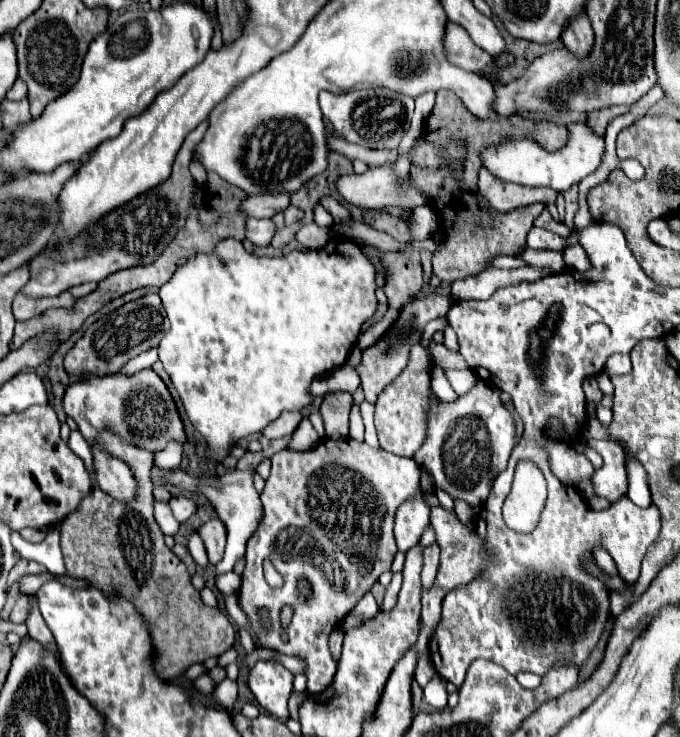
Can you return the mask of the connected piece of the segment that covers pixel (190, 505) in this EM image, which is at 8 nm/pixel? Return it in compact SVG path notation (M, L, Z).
M172 497L170 501L168 501L168 505L170 505L170 509L172 509L172 515L176 517L176 521L180 521L180 523L184 523L194 511L196 511L196 503L194 501L190 501L190 499L186 499L186 497Z

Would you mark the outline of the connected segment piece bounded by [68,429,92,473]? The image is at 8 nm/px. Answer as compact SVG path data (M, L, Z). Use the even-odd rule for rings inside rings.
M70 431L70 439L68 439L68 447L80 455L80 459L84 459L84 463L88 463L88 471L92 473L92 453L90 453L90 447L88 443L84 441L84 437L80 435L80 431Z

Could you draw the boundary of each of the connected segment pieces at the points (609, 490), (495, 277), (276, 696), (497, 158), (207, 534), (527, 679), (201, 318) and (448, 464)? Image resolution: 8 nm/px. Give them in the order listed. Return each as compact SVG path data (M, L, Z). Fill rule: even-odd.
M588 439L588 447L598 451L604 457L604 465L596 469L591 477L595 493L616 501L626 495L626 467L624 467L624 449L608 439Z
M488 267L474 277L464 277L462 281L460 279L454 281L452 289L456 299L488 299L502 285L518 283L526 279L540 279L550 273L552 273L550 269L538 269L538 267L524 267L524 269L512 269L512 271Z
M256 661L250 669L250 691L258 705L274 717L288 721L288 697L292 693L294 675L274 661Z
M572 123L568 125L568 129L570 129L570 141L566 147L562 147L556 153L544 151L532 139L514 139L514 141L500 143L498 147L486 149L482 155L484 167L502 181L514 181L520 185L530 185L530 187L544 185L562 193L570 189L572 185L578 185L592 171L596 171L604 153L604 139L590 133L584 123Z
M212 517L210 521L206 521L200 529L198 529L204 545L206 545L206 551L208 551L208 557L210 557L210 563L216 565L222 557L224 557L224 547L226 547L226 527L222 523L222 519L218 517Z
M518 673L516 679L524 689L536 689L540 685L540 677L534 673Z
M338 235L330 237L330 241L326 243L326 247L316 249L316 251L292 251L290 255L284 257L256 257L252 253L248 253L242 245L242 241L236 239L224 239L216 245L214 253L200 253L196 255L192 261L184 263L182 267L176 269L176 273L172 275L172 279L168 283L162 285L160 289L160 297L162 303L166 307L168 319L172 323L168 335L164 335L164 339L160 341L158 349L160 349L160 361L166 369L166 373L170 375L172 383L176 385L180 399L186 407L188 419L194 423L194 427L204 435L208 449L204 455L204 461L208 463L222 463L222 459L226 459L232 451L232 447L244 439L250 433L258 433L262 431L268 423L272 423L274 419L278 419L278 415L282 411L300 411L306 405L312 403L312 395L308 393L308 387L312 383L312 379L316 379L318 375L330 371L330 369L338 369L344 365L352 345L356 343L356 337L360 333L360 327L366 319L370 319L376 311L376 295L374 295L376 283L374 283L374 265L362 255L360 247L350 243L350 241L340 241Z
M478 381L470 393L462 395L456 403L432 401L428 435L424 445L416 451L414 461L434 477L436 489L476 507L488 499L492 483L504 471L516 443L516 425L500 401L500 389Z

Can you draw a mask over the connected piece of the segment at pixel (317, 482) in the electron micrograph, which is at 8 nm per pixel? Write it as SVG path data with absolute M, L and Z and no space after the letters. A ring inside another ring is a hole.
M322 439L314 449L296 453L296 451L278 451L272 457L272 473L266 479L262 489L262 503L264 503L264 517L256 533L248 539L246 549L246 569L242 575L242 589L240 589L240 605L248 613L248 619L256 631L260 631L260 641L266 647L278 649L280 653L298 657L306 661L306 675L308 675L308 691L322 693L334 679L336 673L336 659L328 647L328 637L332 629L336 629L342 619L356 607L356 603L372 589L378 581L380 573L390 571L392 559L398 551L394 539L394 515L396 509L412 499L420 489L420 467L406 457L398 457L386 451L376 451L366 443L358 443L354 439ZM300 535L310 537L310 543L300 543ZM270 559L276 571L282 575L284 585L272 589L264 579L264 561ZM300 577L310 579L314 593L310 599L302 601L296 591L296 581ZM282 607L292 607L294 617L288 627L288 643L280 639L280 611ZM262 609L268 611L270 621L268 627L262 623L260 613Z

